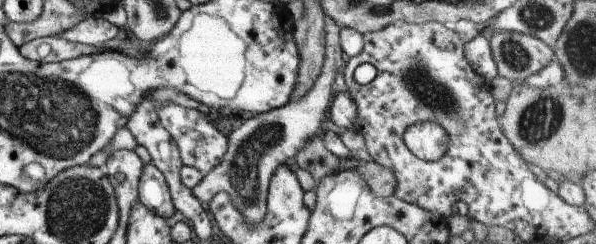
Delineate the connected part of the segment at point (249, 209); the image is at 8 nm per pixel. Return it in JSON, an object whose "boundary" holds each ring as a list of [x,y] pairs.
{"boundary":[[[326,17],[325,21],[326,56],[315,85],[300,100],[289,101],[284,106],[257,114],[244,121],[241,127],[229,135],[228,148],[221,163],[208,174],[204,174],[192,189],[201,203],[209,203],[218,191],[222,191],[231,196],[232,204],[247,217],[251,227],[259,226],[264,220],[271,176],[289,157],[296,157],[296,153],[305,143],[322,129],[325,109],[330,106],[334,96],[335,73],[338,69],[343,69],[345,64],[345,53],[340,44],[340,27],[333,18]]]}

